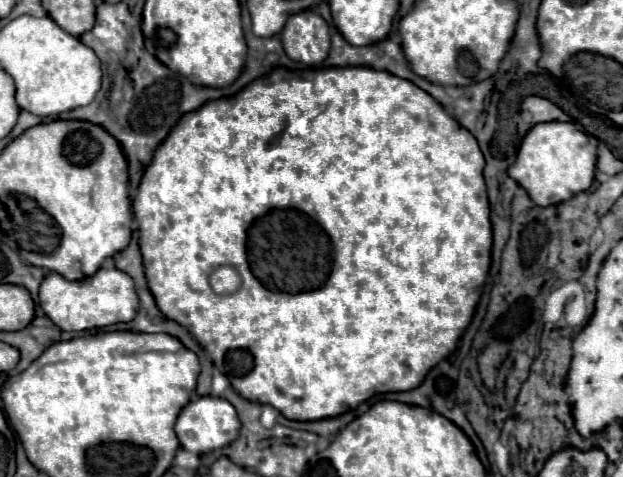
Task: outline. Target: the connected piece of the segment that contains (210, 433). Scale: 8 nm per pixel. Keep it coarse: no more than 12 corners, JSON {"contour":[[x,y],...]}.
{"contour":[[200,396],[174,430],[188,452],[236,440],[240,420],[224,398]]}

